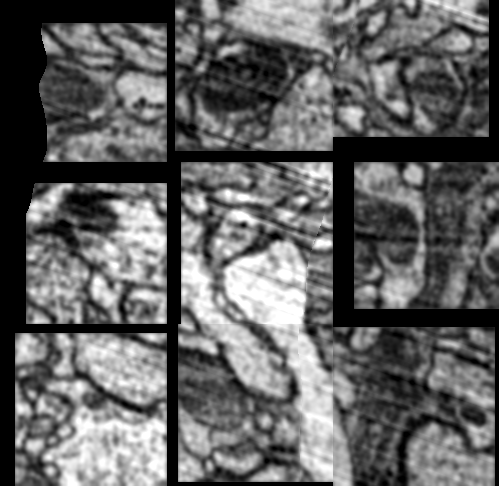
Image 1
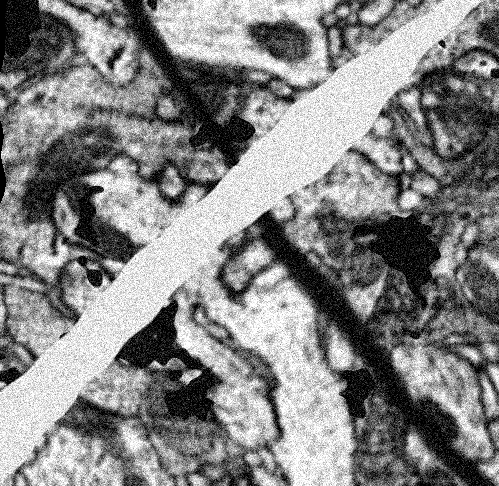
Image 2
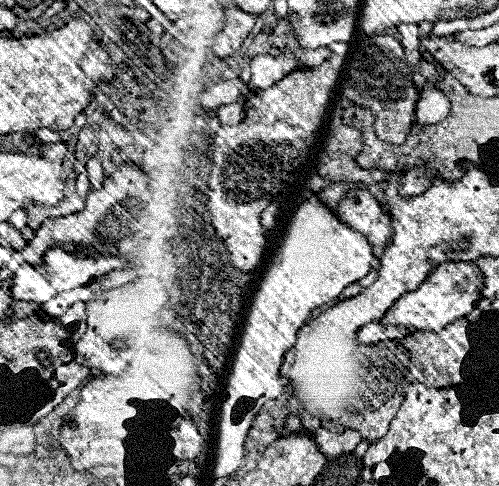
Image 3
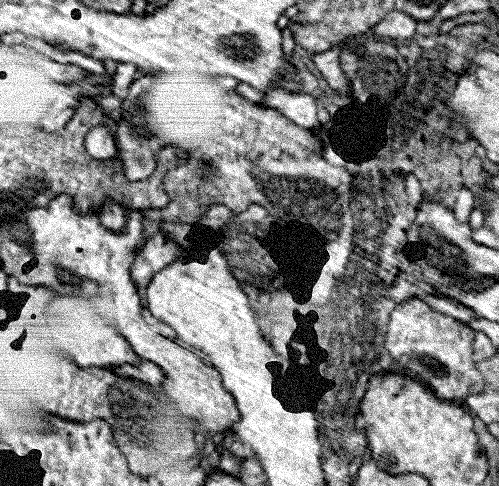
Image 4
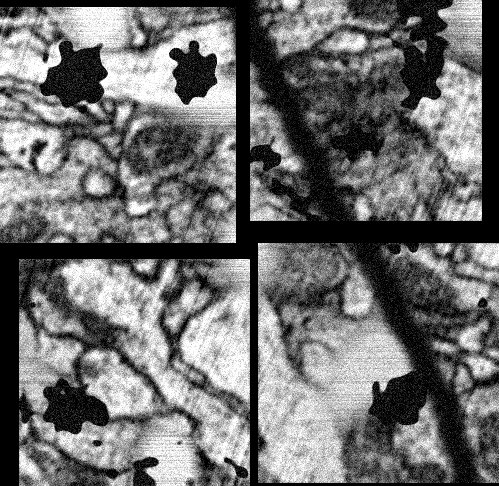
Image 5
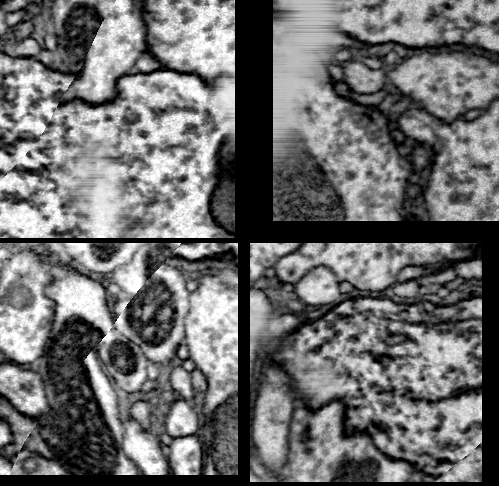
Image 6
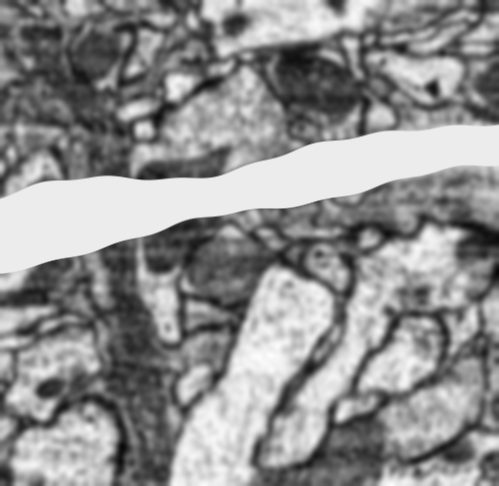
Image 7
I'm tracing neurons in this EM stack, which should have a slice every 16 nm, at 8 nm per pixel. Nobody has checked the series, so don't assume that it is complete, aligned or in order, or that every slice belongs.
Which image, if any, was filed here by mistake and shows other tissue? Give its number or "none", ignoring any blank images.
6

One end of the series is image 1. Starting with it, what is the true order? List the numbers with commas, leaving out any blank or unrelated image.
1, 7, 3, 4, 5, 2

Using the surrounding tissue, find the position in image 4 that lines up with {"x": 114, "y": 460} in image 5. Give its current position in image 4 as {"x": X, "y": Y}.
{"x": 84, "y": 409}

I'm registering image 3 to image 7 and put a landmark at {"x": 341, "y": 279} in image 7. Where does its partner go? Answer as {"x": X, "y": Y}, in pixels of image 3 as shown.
{"x": 379, "y": 232}

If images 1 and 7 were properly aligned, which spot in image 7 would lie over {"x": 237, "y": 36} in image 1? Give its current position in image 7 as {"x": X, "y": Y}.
{"x": 325, "y": 42}

